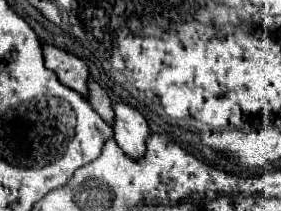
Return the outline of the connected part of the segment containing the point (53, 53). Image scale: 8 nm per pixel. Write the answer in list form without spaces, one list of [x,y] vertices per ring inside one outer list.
[[[43,45],[43,53],[45,53],[45,67],[55,71],[63,85],[77,91],[81,97],[89,99],[89,67],[87,67],[87,63],[77,59],[71,53],[65,53],[51,45]]]

